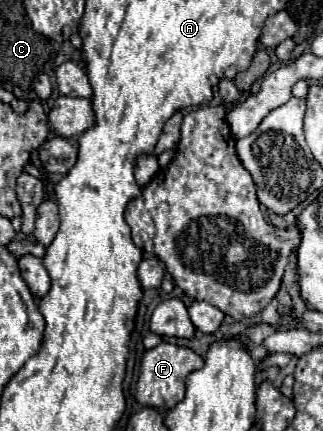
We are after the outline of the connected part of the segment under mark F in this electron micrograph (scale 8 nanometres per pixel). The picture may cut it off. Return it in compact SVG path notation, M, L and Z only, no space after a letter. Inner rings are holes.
M160 342L156 348L150 348L142 356L140 376L136 384L136 400L142 406L152 406L158 410L170 410L184 398L186 376L204 366L204 360L190 348L176 346L170 342Z

